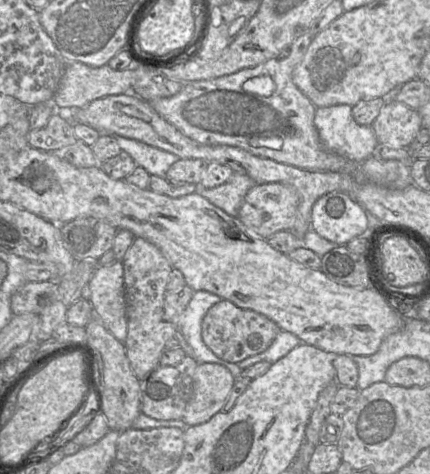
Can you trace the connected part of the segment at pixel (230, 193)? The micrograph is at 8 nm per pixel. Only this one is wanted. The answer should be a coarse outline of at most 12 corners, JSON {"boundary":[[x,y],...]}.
{"boundary":[[234,172],[214,188],[197,193],[227,214],[237,217],[247,192],[255,185]]}

